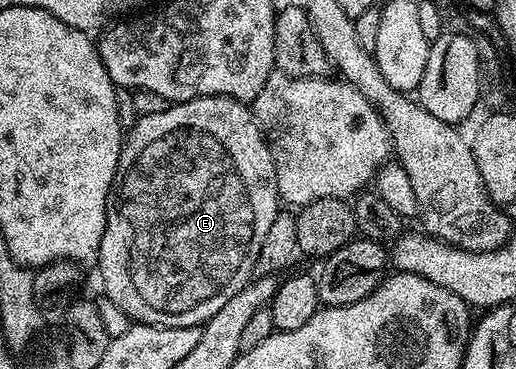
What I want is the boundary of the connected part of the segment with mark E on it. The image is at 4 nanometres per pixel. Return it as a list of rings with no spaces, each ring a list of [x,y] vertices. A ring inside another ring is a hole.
[[[197,96],[195,100],[171,103],[163,112],[138,116],[135,121],[131,128],[129,125],[125,133],[118,169],[110,187],[110,197],[106,203],[104,238],[100,242],[96,268],[97,271],[102,271],[105,299],[111,300],[131,321],[166,326],[173,321],[170,320],[173,316],[182,316],[185,312],[200,307],[205,300],[212,299],[217,292],[237,290],[251,283],[254,264],[258,260],[264,242],[264,234],[268,234],[272,222],[280,215],[276,170],[270,148],[262,136],[262,131],[258,129],[258,123],[254,120],[254,113],[241,100],[233,100],[227,96]]]

